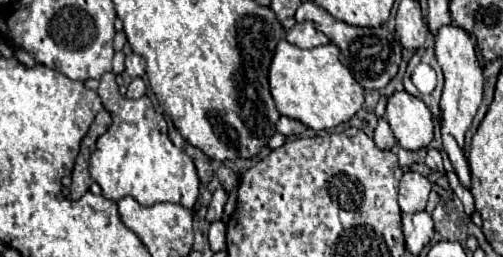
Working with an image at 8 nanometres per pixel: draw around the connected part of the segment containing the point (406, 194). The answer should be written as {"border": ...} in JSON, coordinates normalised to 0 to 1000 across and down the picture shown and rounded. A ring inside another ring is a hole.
{"border":[[[803,669],[795,700],[795,755],[791,755],[791,794],[807,833],[831,825],[847,809],[851,755],[859,739],[859,708],[839,685],[835,669]]]}

